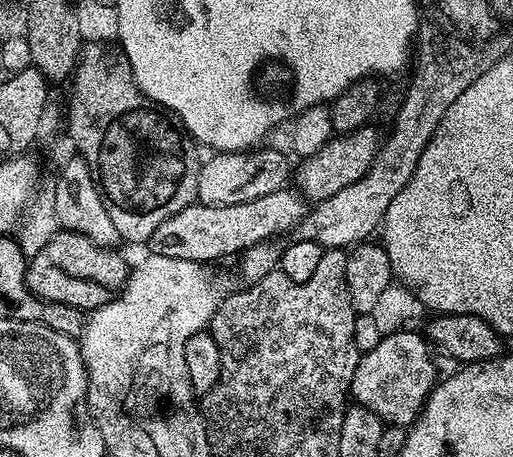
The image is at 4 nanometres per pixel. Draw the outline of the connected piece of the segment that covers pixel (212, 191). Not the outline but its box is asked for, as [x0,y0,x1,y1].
[196,150,290,206]

